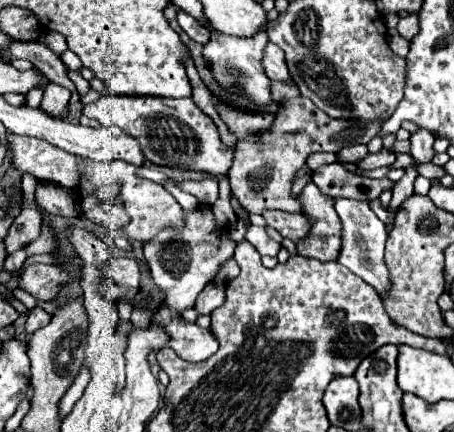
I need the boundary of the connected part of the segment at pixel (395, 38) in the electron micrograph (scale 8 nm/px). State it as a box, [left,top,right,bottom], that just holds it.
[387,30,409,56]

